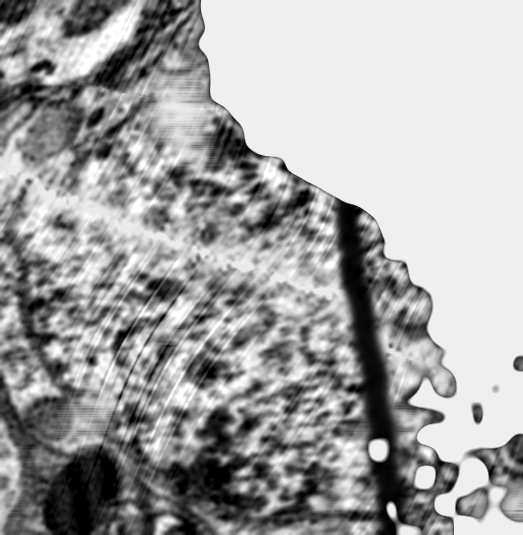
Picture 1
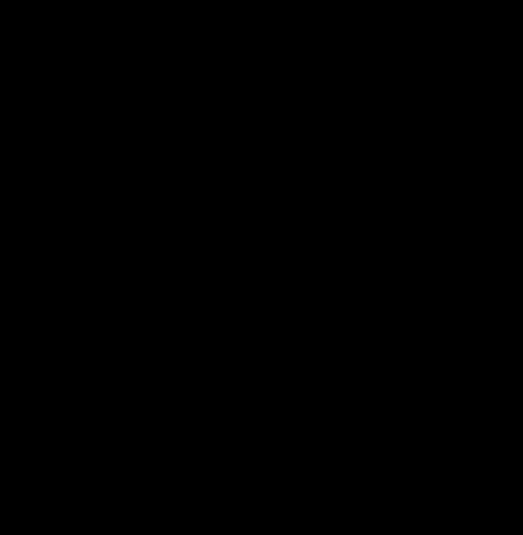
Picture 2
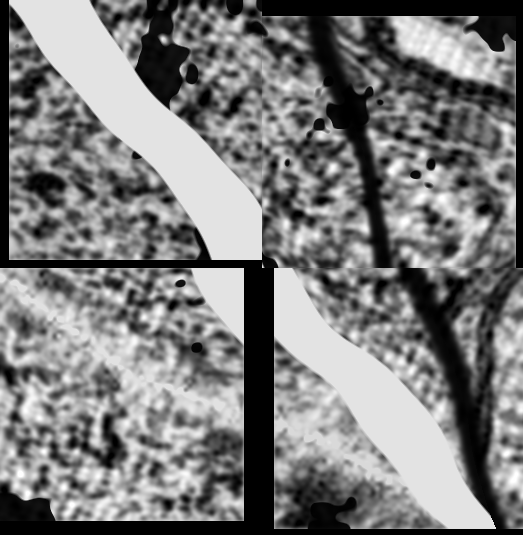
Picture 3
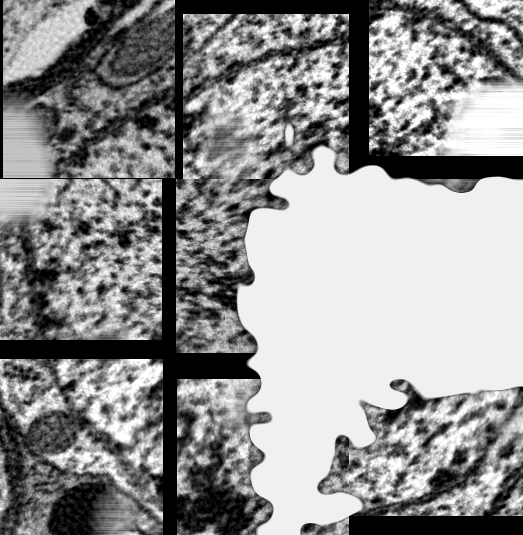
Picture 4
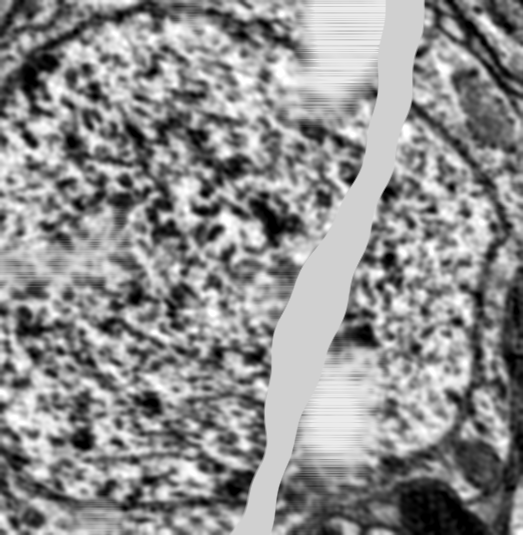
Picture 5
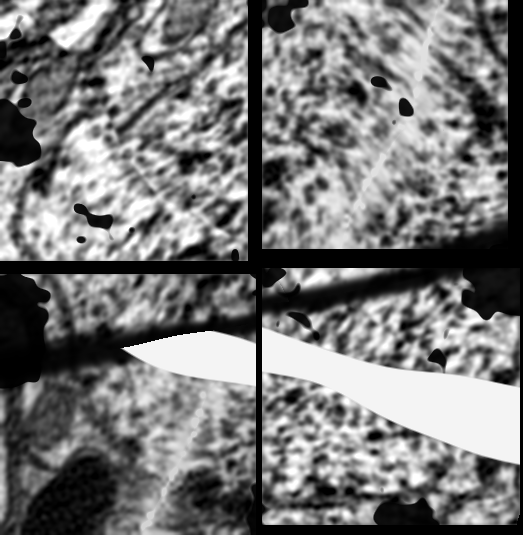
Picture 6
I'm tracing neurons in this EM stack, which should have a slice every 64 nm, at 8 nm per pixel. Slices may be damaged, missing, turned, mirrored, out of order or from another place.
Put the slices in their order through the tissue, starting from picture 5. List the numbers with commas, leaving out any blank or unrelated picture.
5, 6, 1, 3, 4

